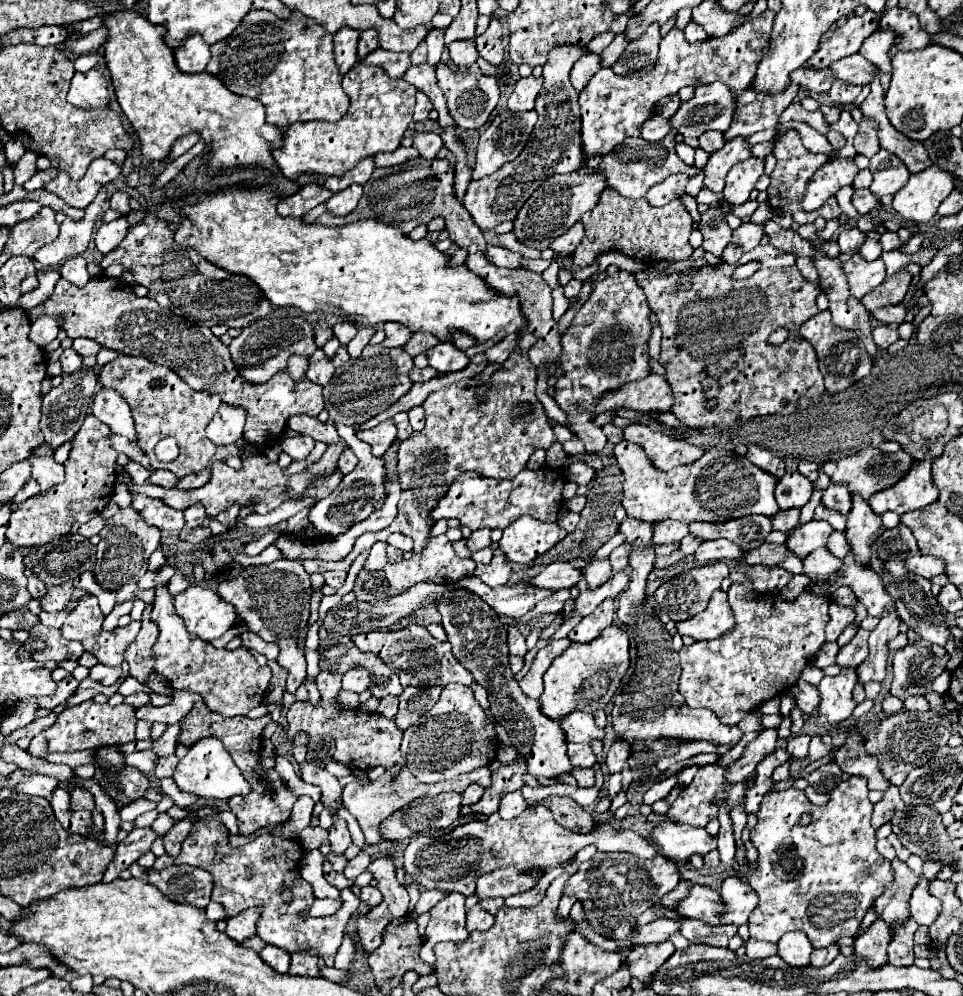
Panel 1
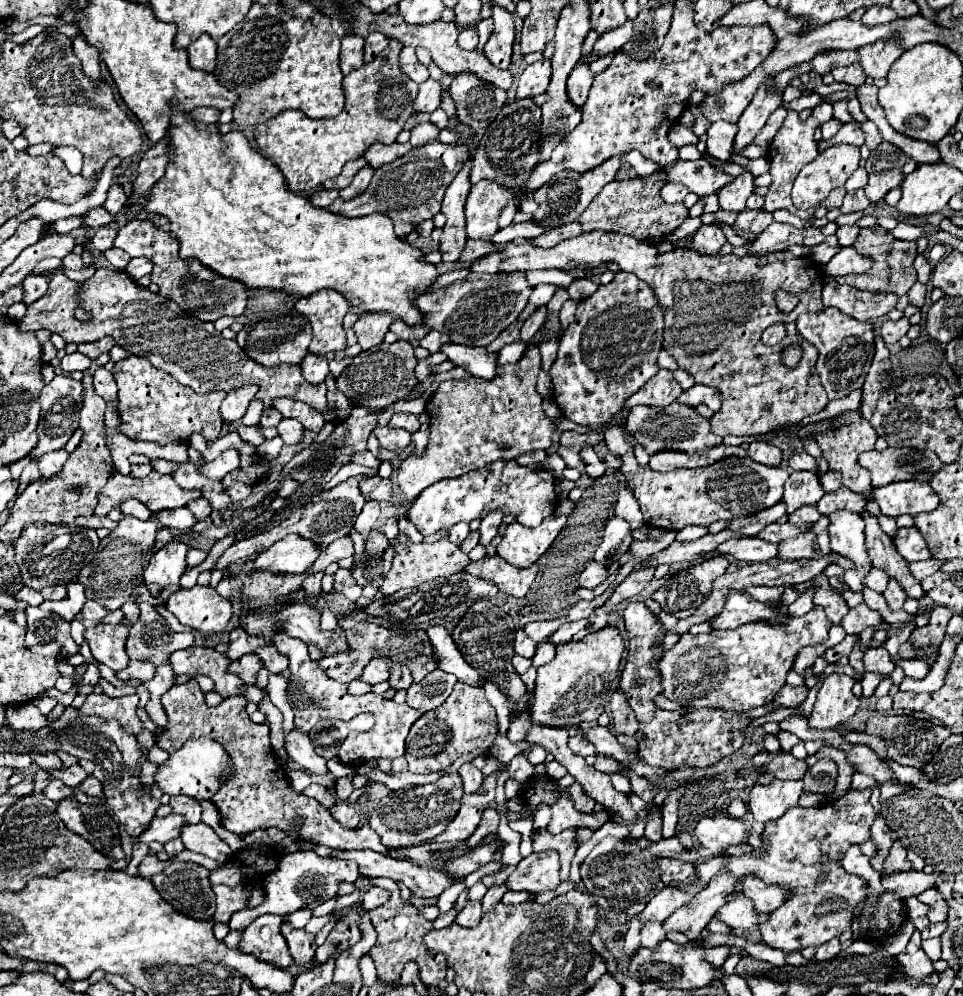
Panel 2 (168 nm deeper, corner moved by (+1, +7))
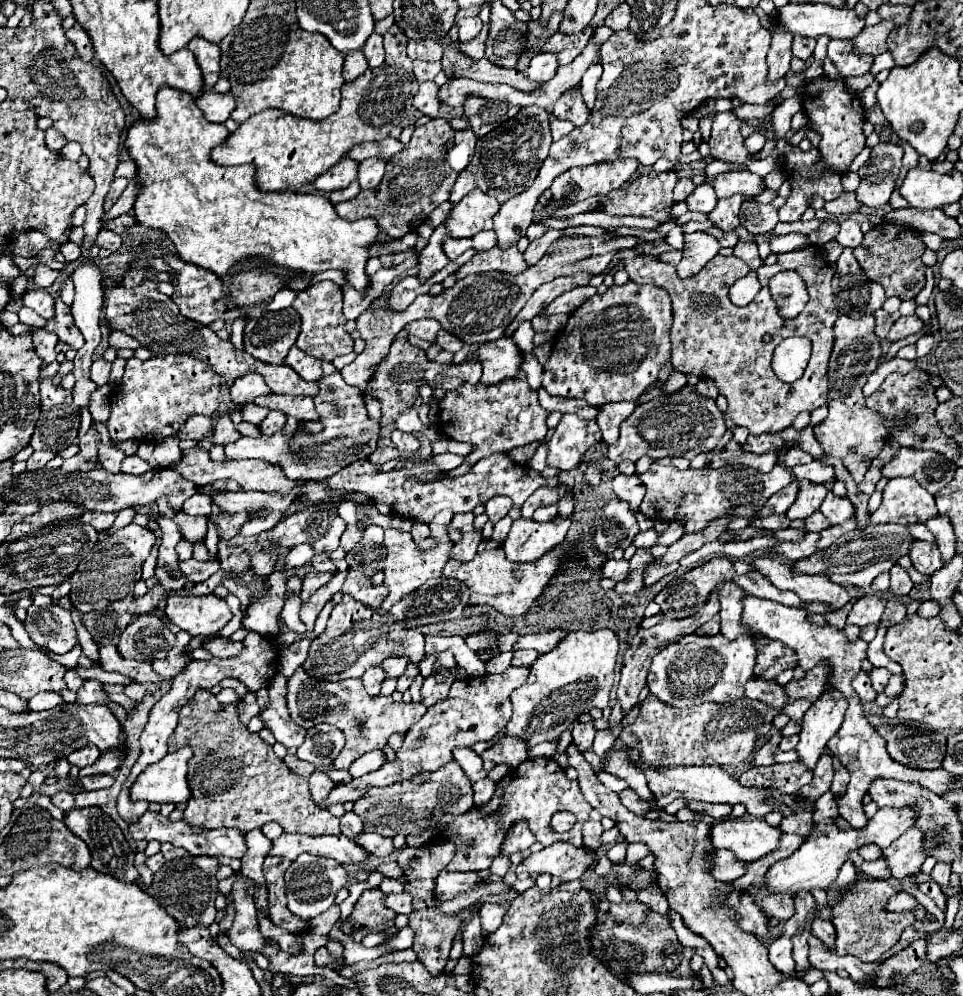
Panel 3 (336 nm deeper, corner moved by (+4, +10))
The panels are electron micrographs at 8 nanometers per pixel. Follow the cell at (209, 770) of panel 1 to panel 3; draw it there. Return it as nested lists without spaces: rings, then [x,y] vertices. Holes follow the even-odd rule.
[[[190,746],[180,748],[178,752],[166,754],[160,762],[148,766],[140,778],[130,786],[130,800],[138,802],[158,802],[158,804],[180,804],[190,800],[188,788],[188,760],[192,758]]]

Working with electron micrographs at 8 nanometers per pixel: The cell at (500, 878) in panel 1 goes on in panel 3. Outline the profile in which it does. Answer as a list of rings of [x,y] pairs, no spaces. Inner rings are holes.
[[[554,842],[546,846],[540,852],[530,854],[522,860],[522,864],[516,868],[516,872],[528,872],[528,874],[540,874],[548,872],[562,882],[578,880],[588,868],[596,864],[596,852],[586,850],[584,846],[576,848],[568,842]]]

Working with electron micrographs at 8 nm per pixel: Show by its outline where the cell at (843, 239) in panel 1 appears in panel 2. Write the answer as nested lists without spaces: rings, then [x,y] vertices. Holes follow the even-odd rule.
[[[853,225],[853,227],[839,227],[837,229],[837,239],[839,239],[839,245],[843,245],[843,247],[849,247],[849,245],[853,245],[855,243],[855,239],[857,239],[857,233],[859,233],[859,227],[857,225]]]

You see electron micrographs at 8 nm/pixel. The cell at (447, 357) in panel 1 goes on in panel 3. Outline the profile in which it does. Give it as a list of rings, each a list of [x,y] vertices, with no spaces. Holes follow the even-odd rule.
[[[514,338],[486,342],[476,354],[470,354],[470,358],[478,358],[484,368],[482,384],[498,384],[506,378],[516,378],[524,362],[524,356]]]

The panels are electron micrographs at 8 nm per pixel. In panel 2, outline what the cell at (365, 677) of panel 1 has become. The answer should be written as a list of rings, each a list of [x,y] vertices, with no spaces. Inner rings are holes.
[[[371,659],[361,675],[361,681],[371,683],[371,685],[387,681],[387,679],[389,679],[389,665],[383,659]]]

